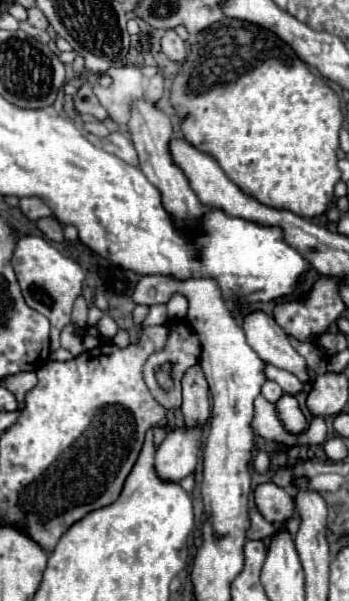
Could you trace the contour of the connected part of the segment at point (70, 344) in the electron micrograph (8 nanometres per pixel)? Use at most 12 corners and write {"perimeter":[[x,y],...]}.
{"perimeter":[[72,326],[62,332],[62,348],[74,356],[84,352],[82,336],[72,334]]}

